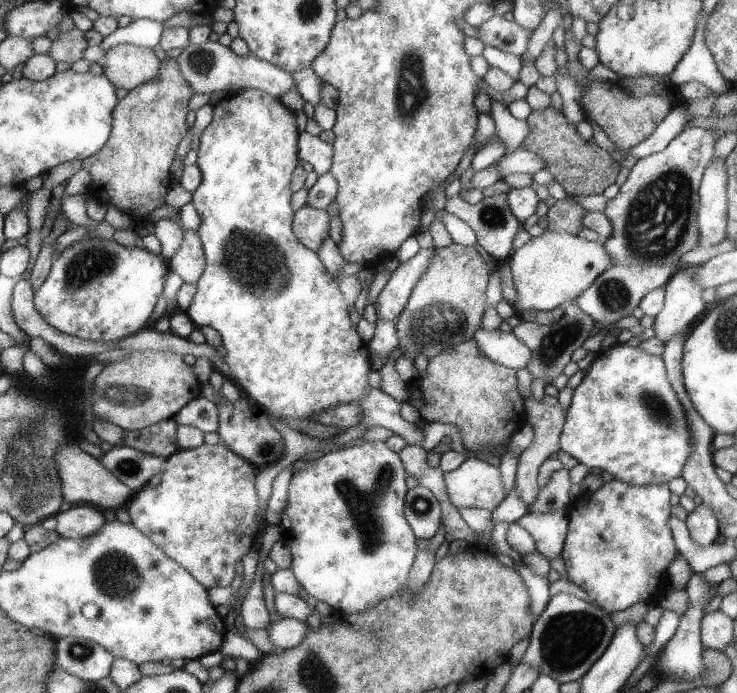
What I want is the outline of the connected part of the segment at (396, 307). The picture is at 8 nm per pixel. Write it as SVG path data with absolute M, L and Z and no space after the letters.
M436 248L419 249L407 261L400 263L374 304L378 319L396 321L408 302L412 287L429 267Z

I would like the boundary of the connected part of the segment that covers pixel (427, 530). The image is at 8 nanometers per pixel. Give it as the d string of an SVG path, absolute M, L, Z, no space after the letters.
M425 486L410 489L406 499L406 516L418 538L427 542L443 523L443 512L439 498Z

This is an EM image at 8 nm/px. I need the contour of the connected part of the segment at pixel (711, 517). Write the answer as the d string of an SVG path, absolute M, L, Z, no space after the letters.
M704 502L688 514L686 522L686 531L699 547L707 547L718 537L719 520L713 509Z

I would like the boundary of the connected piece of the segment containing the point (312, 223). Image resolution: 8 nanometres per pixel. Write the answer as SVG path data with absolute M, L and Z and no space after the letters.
M304 205L294 215L293 231L306 248L319 253L322 243L330 238L328 234L330 218L326 209Z

